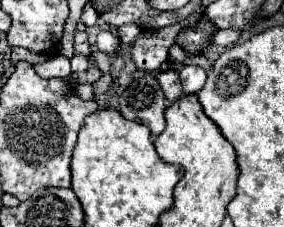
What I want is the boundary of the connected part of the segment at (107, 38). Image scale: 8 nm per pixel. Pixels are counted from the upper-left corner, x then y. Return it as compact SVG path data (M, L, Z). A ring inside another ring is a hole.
M99 32L99 36L97 36L97 46L99 46L99 50L105 52L105 54L115 54L115 52L119 50L119 46L121 46L121 40L119 40L119 36L113 34L113 32Z

